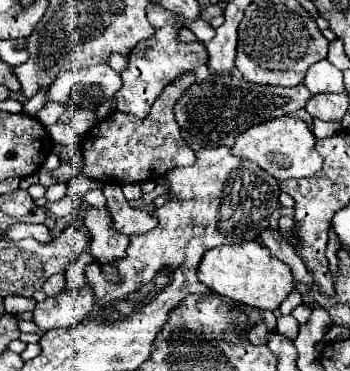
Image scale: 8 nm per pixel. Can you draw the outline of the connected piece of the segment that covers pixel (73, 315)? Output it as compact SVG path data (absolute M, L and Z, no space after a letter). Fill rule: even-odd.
M86 284L86 288L76 296L70 292L60 292L58 296L46 298L44 302L36 304L32 322L42 334L46 334L54 328L68 328L70 324L78 324L84 316L88 316L92 306L94 296L90 292L90 286Z

